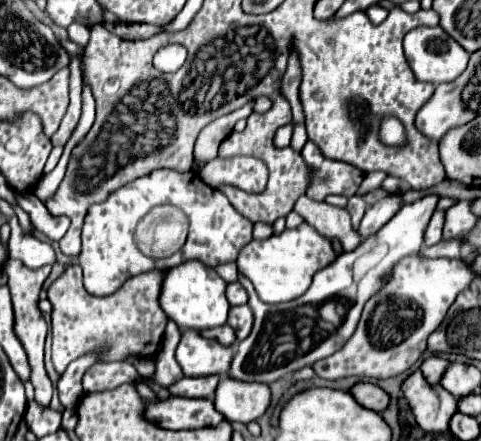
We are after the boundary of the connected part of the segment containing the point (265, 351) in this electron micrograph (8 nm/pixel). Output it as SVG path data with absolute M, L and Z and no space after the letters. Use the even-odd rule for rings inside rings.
M428 194L412 204L404 204L386 226L366 238L356 250L340 254L334 264L316 272L308 292L292 302L264 304L262 300L258 300L252 284L240 278L240 284L248 292L248 306L254 314L254 328L250 336L238 344L230 376L234 376L236 380L256 380L270 384L304 366L312 366L316 360L322 360L342 348L342 344L346 344L346 340L354 334L366 300L374 292L378 292L378 288L382 288L382 276L390 272L390 268L394 268L398 260L422 248L424 230L432 218L432 212L436 210L438 200L440 196ZM330 304L334 306L334 312L330 316L322 314L322 310Z

